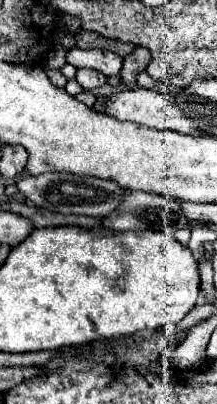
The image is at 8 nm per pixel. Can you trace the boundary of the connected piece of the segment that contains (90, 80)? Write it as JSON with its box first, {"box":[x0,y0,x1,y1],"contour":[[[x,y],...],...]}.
{"box":[75,69,107,91],"contour":[[[79,69],[75,79],[79,81],[79,85],[85,91],[93,91],[93,89],[97,89],[97,87],[107,83],[107,77],[103,73],[99,73],[99,71],[93,71],[93,69]]]}

